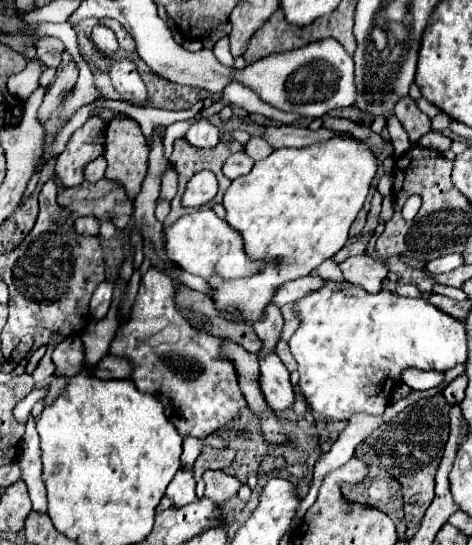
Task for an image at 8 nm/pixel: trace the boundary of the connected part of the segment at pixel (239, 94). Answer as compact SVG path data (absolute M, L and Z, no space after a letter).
M231 82L223 89L223 101L213 103L207 109L207 115L219 113L227 103L235 103L235 105L243 107L247 113L261 113L261 115L269 117L269 119L277 119L277 122L287 125L301 119L301 116L299 117L296 112L279 111L279 109L263 103L261 99L255 97L255 93L249 87L245 87L245 85L238 82Z

